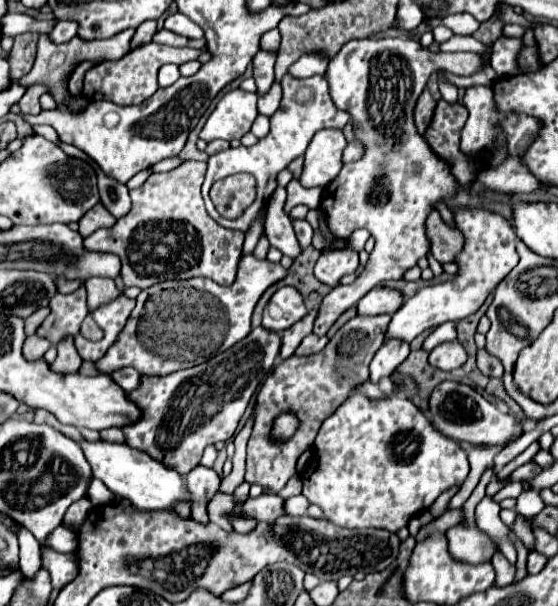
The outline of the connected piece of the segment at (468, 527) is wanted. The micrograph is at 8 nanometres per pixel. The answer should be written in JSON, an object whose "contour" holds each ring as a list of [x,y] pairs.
{"contour":[[[480,487],[474,489],[470,499],[464,503],[462,523],[458,523],[450,531],[446,531],[446,537],[448,537],[448,543],[450,543],[450,555],[454,559],[460,559],[460,561],[466,561],[466,563],[472,563],[472,565],[490,561],[494,551],[496,551],[496,545],[474,523],[476,503],[472,499],[482,497],[482,495],[484,495],[484,491],[480,491]]]}

